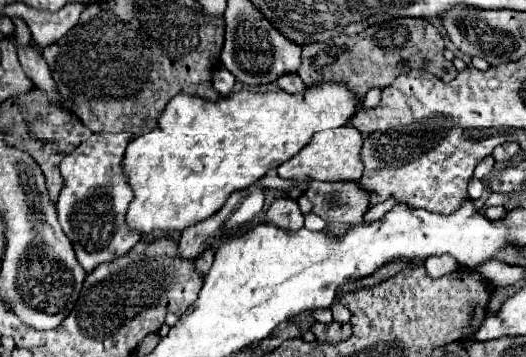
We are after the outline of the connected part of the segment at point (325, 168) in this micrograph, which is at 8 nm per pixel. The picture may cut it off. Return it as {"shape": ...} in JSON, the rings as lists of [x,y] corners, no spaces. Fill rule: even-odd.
{"shape":[[[341,126],[335,130],[325,130],[315,134],[307,148],[301,148],[297,156],[283,162],[277,168],[277,174],[281,178],[293,178],[303,182],[337,182],[337,180],[361,180],[363,176],[363,162],[361,162],[361,148],[363,148],[363,136],[357,128]]]}

